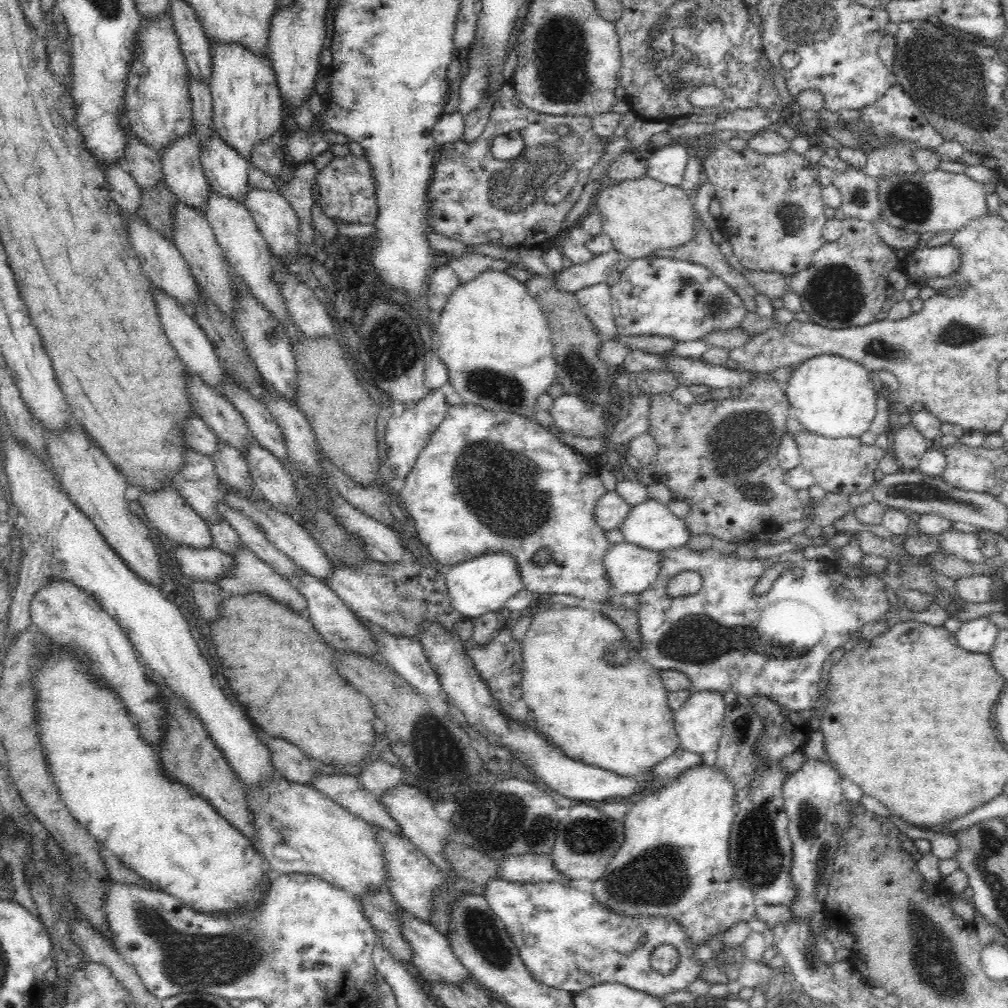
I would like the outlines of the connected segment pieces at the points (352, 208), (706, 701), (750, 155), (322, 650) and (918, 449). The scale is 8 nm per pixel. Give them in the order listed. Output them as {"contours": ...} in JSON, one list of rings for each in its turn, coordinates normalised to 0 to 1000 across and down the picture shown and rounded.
{"contours":[[[[348,152],[341,157],[330,157],[327,161],[316,163],[317,172],[313,175],[317,190],[317,204],[325,217],[369,223],[375,215],[375,203],[371,193],[369,168],[360,156]]],[[[687,685],[677,701],[669,706],[669,727],[673,729],[675,742],[693,749],[711,744],[717,729],[719,703],[720,698],[716,688]]],[[[710,134],[692,135],[696,145],[708,147],[704,155],[695,156],[694,151],[682,147],[683,154],[695,159],[696,169],[709,185],[709,194],[715,202],[716,213],[713,217],[718,231],[718,240],[732,256],[734,262],[743,269],[775,270],[784,272],[802,266],[806,255],[817,241],[816,225],[820,220],[817,214],[819,202],[815,198],[812,179],[813,165],[806,163],[799,155],[790,153],[786,148],[778,153],[754,153],[743,146],[736,151],[727,151],[721,142]]],[[[246,589],[246,591],[228,591],[220,597],[218,607],[216,609],[218,617],[212,617],[208,619],[210,623],[210,633],[212,633],[212,639],[214,639],[214,645],[216,651],[220,653],[220,661],[222,665],[222,671],[226,677],[226,682],[231,685],[229,690],[232,695],[240,699],[245,706],[247,712],[252,718],[260,724],[260,726],[274,732],[280,732],[296,742],[306,752],[311,752],[323,759],[330,759],[334,762],[341,762],[343,759],[354,760],[357,759],[359,754],[363,754],[368,742],[370,741],[371,733],[375,730],[371,726],[371,713],[372,706],[365,695],[365,692],[354,687],[349,680],[345,679],[345,676],[341,672],[337,671],[337,668],[333,665],[331,657],[331,645],[323,639],[320,632],[311,623],[307,614],[301,613],[300,610],[293,608],[290,604],[282,602],[274,595],[267,593],[266,591],[259,591],[259,589]]],[[[903,420],[895,421],[891,428],[887,430],[887,446],[890,460],[896,466],[908,466],[911,456],[916,448],[923,443],[923,439],[911,429],[910,425]]]]}

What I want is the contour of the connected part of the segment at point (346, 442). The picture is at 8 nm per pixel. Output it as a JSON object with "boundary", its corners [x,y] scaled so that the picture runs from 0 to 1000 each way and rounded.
{"boundary":[[[298,334],[290,342],[295,360],[295,394],[293,401],[303,411],[306,421],[312,428],[314,439],[323,451],[324,456],[331,459],[342,471],[345,471],[357,483],[378,482],[377,463],[379,456],[375,453],[375,438],[373,433],[373,417],[376,402],[367,397],[363,387],[355,380],[353,371],[343,362],[341,349],[331,334],[308,336]]]}

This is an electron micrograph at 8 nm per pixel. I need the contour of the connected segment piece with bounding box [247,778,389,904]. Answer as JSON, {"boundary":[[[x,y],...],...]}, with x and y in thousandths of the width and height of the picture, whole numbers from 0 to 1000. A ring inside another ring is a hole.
{"boundary":[[[274,772],[267,779],[245,785],[245,797],[247,804],[251,806],[256,836],[260,838],[259,846],[267,853],[271,867],[298,866],[316,869],[319,873],[347,886],[357,897],[365,884],[386,883],[381,846],[372,820],[351,810],[310,779],[294,778]]]}

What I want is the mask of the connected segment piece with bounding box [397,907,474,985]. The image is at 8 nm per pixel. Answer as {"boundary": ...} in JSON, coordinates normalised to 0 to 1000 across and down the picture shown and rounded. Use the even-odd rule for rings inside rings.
{"boundary":[[[399,900],[394,901],[394,906],[396,913],[398,913],[399,929],[409,943],[408,956],[415,960],[419,970],[442,977],[455,977],[458,973],[470,972],[456,951],[450,946],[442,928],[435,925],[429,916],[417,914],[407,904],[402,904]]]}

